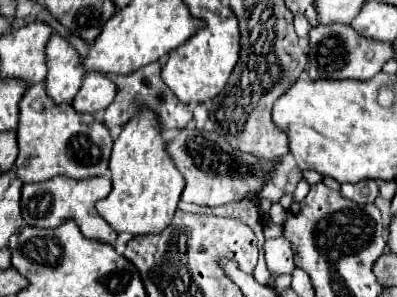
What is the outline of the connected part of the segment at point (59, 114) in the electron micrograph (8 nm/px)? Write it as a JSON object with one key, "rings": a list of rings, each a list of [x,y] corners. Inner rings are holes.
{"rings":[[[44,82],[32,84],[20,100],[20,122],[16,128],[18,136],[18,158],[16,158],[16,174],[20,180],[28,182],[44,182],[54,176],[68,178],[90,178],[104,176],[110,162],[110,152],[114,140],[104,128],[104,122],[96,120],[92,114],[76,112],[72,104],[52,104],[48,94],[44,94]],[[34,98],[42,98],[44,110],[34,112],[30,102]]]}

